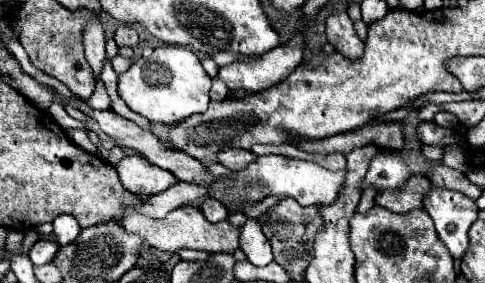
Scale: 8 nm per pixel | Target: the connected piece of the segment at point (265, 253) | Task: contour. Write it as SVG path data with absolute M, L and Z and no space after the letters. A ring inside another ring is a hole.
M249 218L249 222L241 226L241 250L247 254L247 260L251 264L267 266L269 262L273 262L271 246L255 218Z

